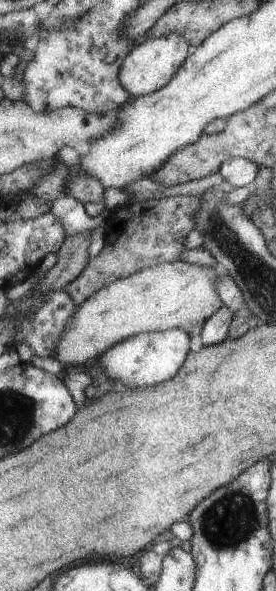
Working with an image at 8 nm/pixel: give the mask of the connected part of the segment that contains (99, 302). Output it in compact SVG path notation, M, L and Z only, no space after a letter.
M179 260L145 268L117 280L77 306L51 358L57 359L63 365L62 372L66 372L68 368L89 363L89 359L97 360L108 349L130 337L173 328L184 329L190 334L192 351L198 352L204 346L204 325L224 306L218 292L218 275L215 268Z

